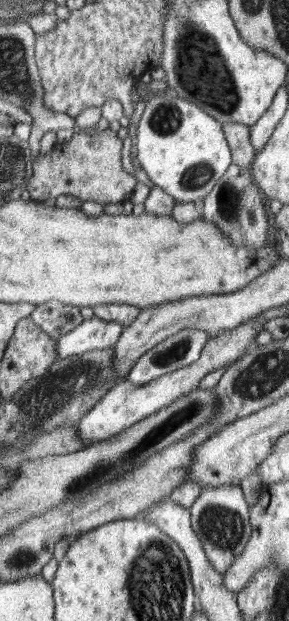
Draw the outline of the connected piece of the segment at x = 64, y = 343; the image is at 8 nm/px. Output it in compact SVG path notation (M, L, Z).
M96 316L83 319L74 330L56 339L57 359L64 360L89 351L111 348L118 342L122 331L122 323L118 321L106 321Z

